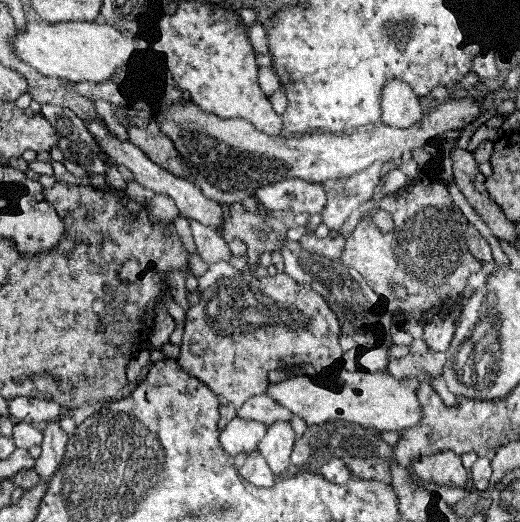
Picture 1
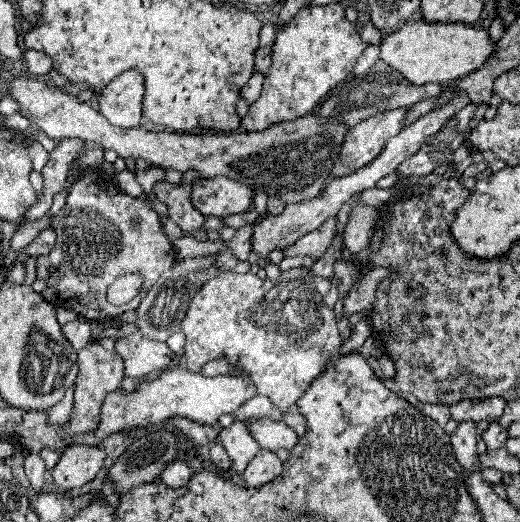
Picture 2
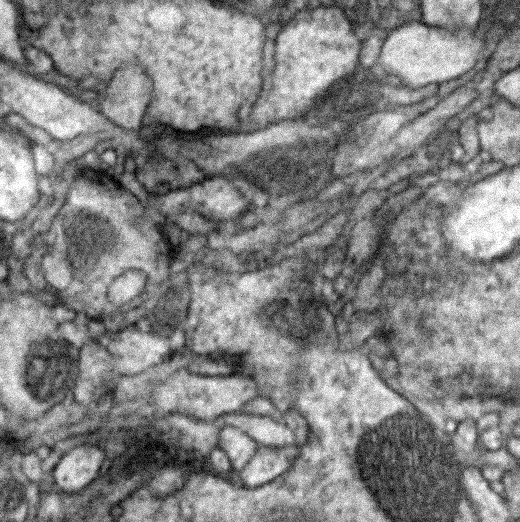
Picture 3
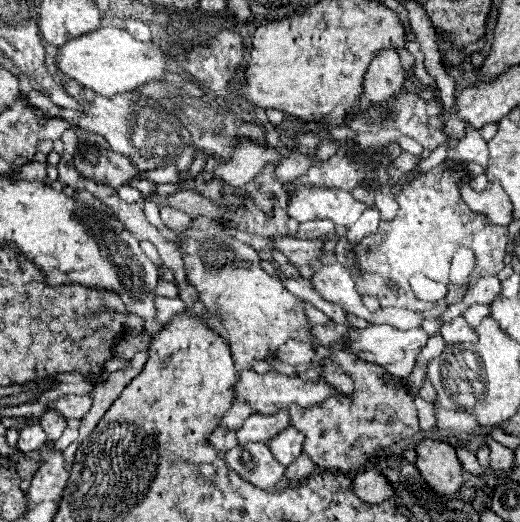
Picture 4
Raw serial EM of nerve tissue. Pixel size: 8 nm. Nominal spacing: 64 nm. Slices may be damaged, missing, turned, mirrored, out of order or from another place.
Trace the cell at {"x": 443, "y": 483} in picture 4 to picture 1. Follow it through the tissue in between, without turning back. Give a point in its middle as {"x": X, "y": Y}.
{"x": 446, "y": 469}

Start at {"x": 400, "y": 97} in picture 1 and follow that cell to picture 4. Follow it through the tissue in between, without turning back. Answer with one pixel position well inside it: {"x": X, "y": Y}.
{"x": 385, "y": 79}

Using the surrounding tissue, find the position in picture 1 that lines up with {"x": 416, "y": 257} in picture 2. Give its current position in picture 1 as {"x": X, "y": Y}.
{"x": 103, "y": 257}

